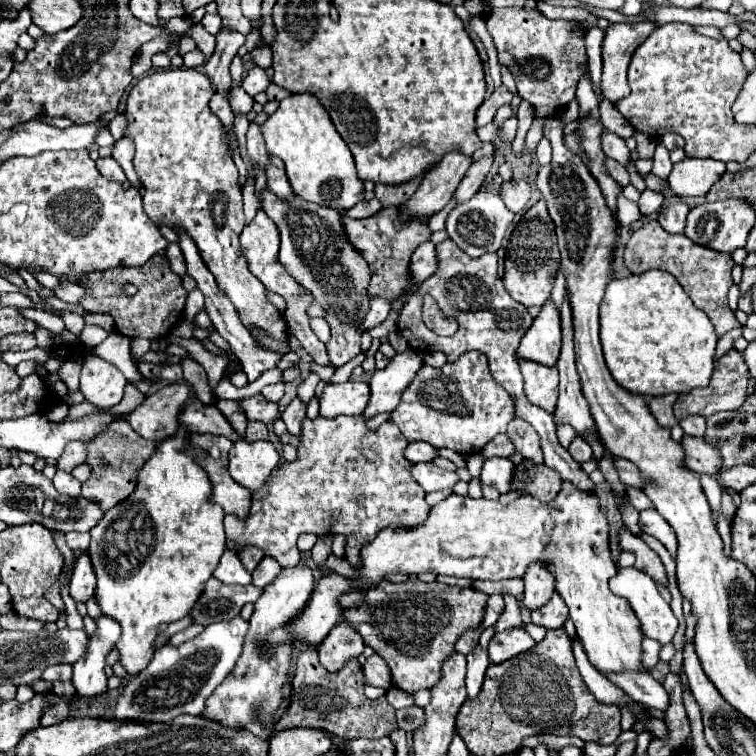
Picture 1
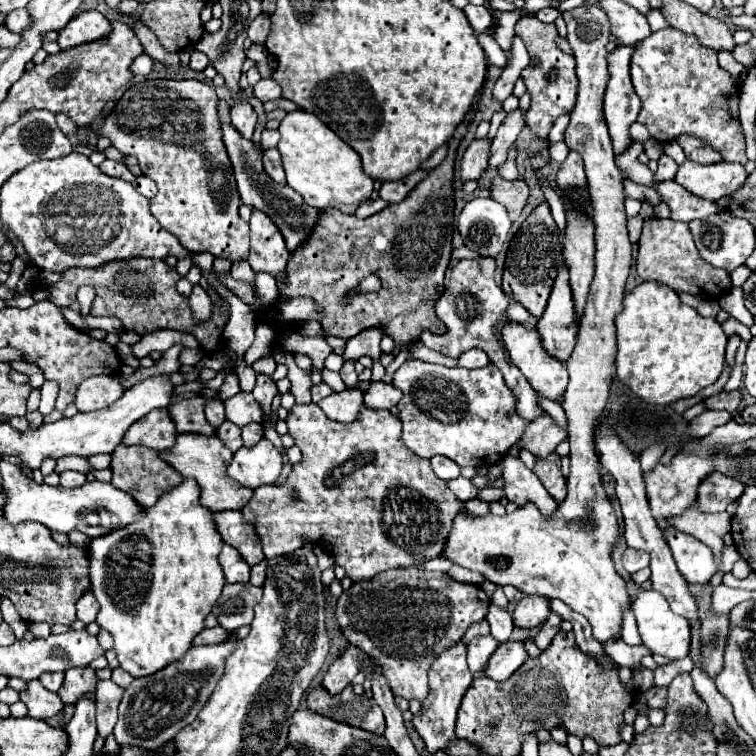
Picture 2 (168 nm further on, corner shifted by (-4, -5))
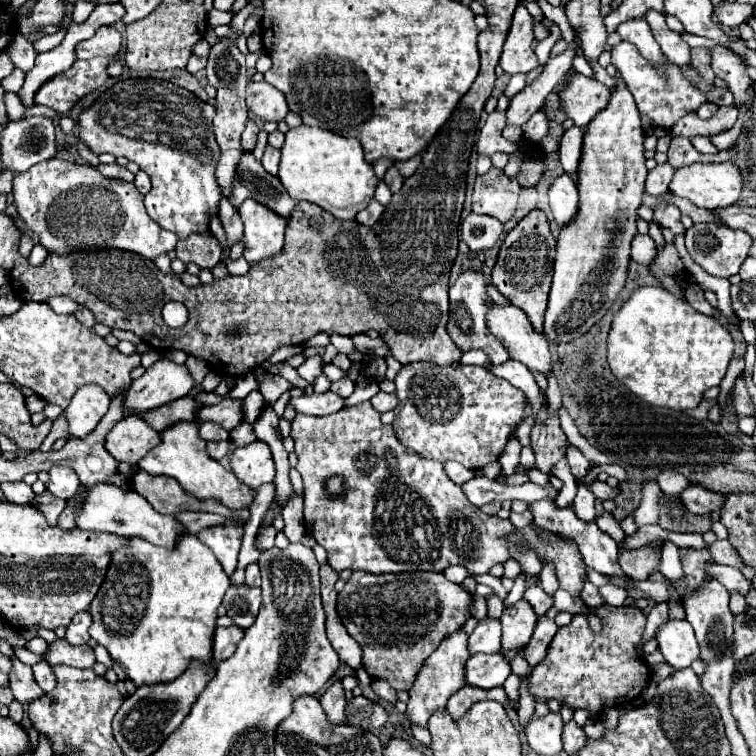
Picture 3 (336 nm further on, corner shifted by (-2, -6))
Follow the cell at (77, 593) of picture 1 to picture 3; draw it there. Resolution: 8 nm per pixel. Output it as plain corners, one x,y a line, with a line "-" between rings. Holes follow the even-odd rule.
89,611
77,613
71,621
71,625
67,627
65,641
69,641
71,645
87,643
89,641
89,627
91,627
91,613

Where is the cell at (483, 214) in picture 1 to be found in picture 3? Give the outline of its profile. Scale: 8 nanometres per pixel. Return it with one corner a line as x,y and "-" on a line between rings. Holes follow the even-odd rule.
469,213
461,223
461,239
469,245
471,251
487,251
493,249
503,233
503,223
489,215

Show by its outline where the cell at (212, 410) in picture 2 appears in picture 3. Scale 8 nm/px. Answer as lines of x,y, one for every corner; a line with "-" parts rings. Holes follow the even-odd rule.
199,423
199,429
201,429
201,437
205,441
225,441
229,439
229,433
219,427
219,423

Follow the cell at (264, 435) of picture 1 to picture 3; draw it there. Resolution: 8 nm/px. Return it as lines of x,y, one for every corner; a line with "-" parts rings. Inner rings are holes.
241,423
237,425
233,431
231,431
231,441
235,447
245,447
249,443
253,443
257,437
255,437
255,431
249,423

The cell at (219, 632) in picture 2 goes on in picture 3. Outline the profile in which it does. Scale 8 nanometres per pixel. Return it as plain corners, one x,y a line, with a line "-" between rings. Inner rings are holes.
217,627
213,633
213,661
219,663
235,653
235,645
241,641
243,631
235,627

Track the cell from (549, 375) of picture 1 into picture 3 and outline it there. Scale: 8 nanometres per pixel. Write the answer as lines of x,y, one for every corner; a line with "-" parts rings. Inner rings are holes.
493,305
493,309
489,311
487,315
487,327
489,331
503,343
503,347
507,349
509,357
515,359
515,361
521,361
527,369
531,371
537,371
541,375
549,375
553,373
553,361
551,361
551,353
549,353
549,343
545,339
543,333
537,333
533,329
533,325
529,323
527,315
515,307
515,305
509,305
509,307
499,307
499,305

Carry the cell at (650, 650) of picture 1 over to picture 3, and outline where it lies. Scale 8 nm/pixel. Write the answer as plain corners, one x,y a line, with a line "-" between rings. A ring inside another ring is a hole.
605,585
599,589
599,593
605,599
605,603
613,605
613,607
621,607
623,601
627,599
627,591
621,587
615,587
615,585

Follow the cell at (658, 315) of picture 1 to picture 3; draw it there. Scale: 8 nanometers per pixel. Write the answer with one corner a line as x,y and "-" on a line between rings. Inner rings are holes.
665,287
637,289
615,313
607,337
607,361
613,375
645,403
677,411
697,407
703,391
721,383
731,357
733,337
729,335
729,331
715,317
707,317
695,311
687,301
677,299

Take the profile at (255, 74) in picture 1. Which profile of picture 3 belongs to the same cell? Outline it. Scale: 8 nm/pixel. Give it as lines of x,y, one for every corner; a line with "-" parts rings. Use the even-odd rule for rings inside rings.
267,81
247,83
247,107
263,121
281,121
289,111
285,95

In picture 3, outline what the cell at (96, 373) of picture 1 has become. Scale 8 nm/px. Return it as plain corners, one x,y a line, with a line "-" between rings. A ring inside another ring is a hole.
99,385
79,387
69,407
65,409
71,437
83,439
85,435
89,435
99,423
99,419
107,413
109,403
111,403
111,397

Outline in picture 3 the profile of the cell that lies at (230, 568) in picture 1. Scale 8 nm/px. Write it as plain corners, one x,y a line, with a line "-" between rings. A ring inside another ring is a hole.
211,527
203,533
197,533
197,537
215,553
219,563
223,565
225,573
231,577
237,569
237,555
241,547
241,529
235,527

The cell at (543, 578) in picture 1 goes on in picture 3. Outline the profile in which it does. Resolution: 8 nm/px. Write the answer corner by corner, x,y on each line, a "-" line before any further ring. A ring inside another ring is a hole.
521,599
517,603
513,603
511,607
505,607
503,615
501,615
501,627
503,627
503,649
519,649
523,645
529,643
535,623
537,623
537,615
533,611
533,607

